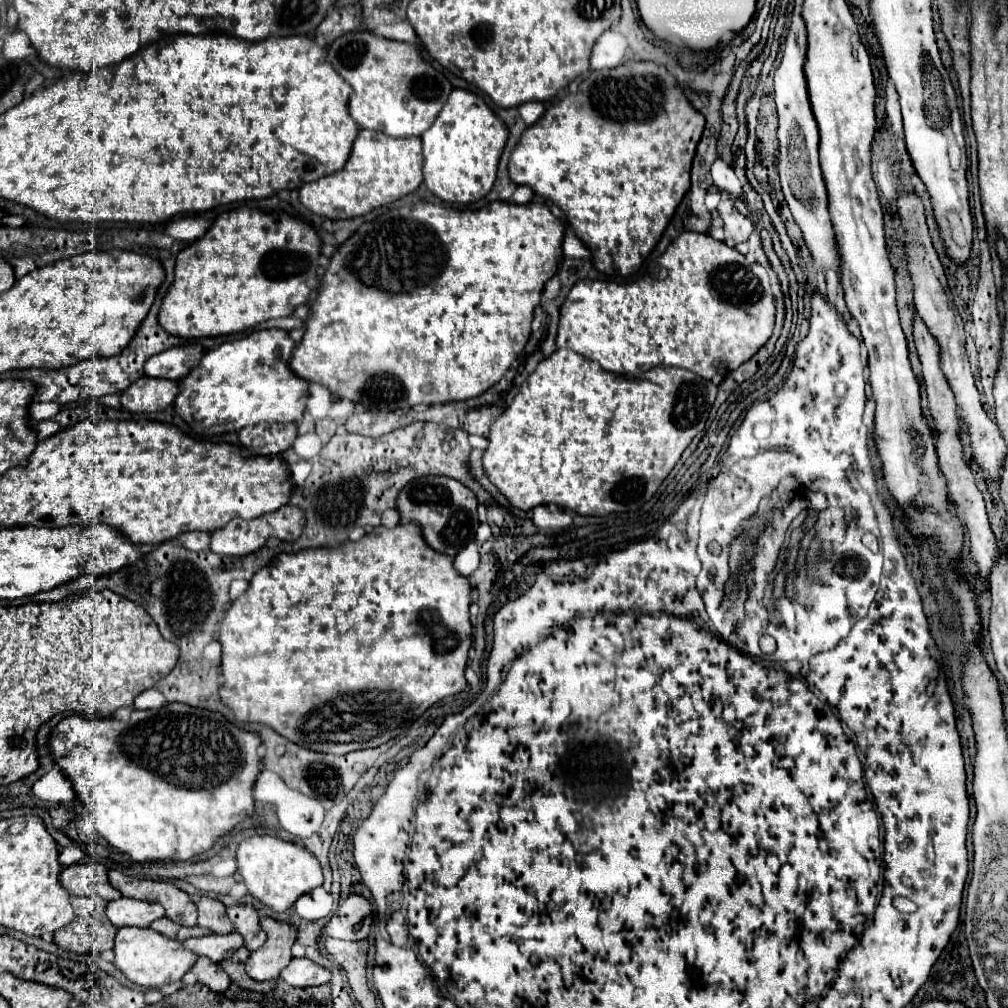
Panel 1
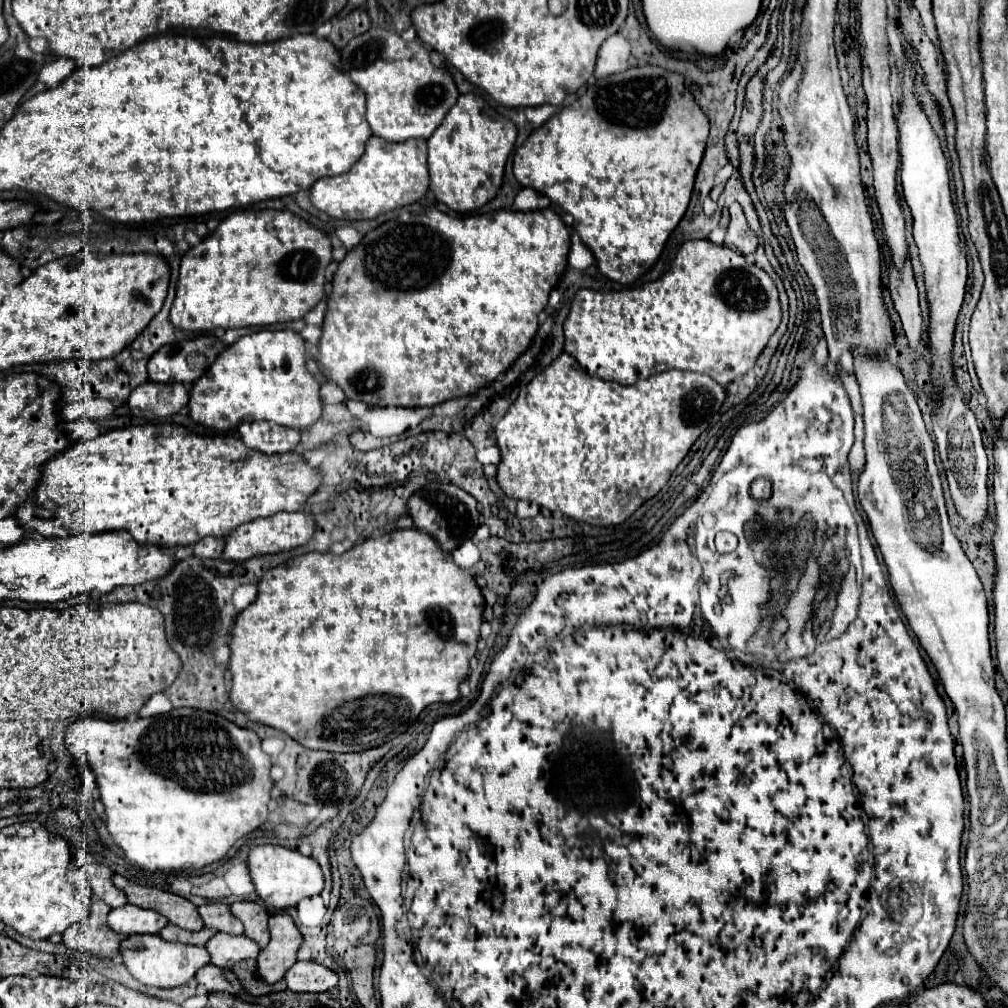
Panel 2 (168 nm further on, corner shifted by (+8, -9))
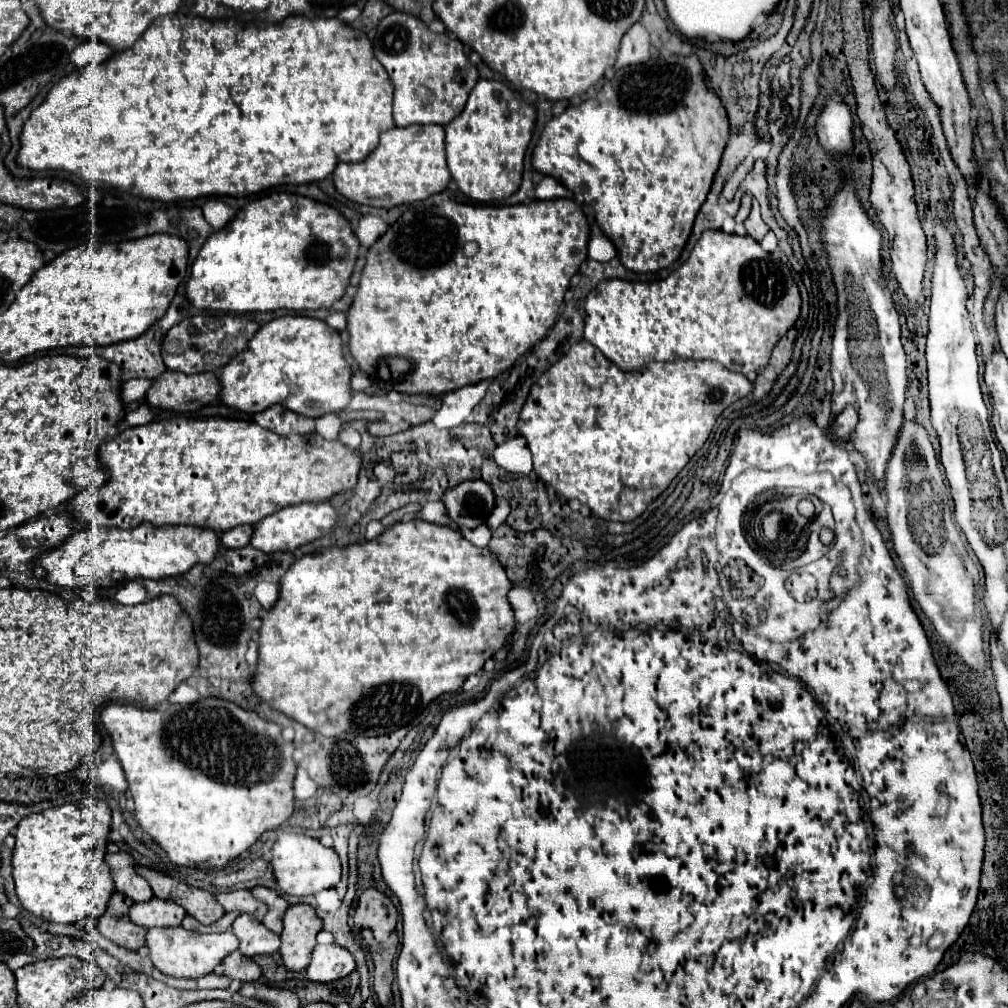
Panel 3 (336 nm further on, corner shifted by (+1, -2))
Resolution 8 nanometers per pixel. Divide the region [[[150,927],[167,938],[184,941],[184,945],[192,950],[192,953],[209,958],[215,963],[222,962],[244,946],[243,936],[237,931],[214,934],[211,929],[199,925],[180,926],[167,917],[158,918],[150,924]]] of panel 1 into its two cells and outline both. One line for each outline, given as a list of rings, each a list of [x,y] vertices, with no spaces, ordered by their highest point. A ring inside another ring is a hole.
[[[167,917],[158,918],[158,920],[150,924],[150,927],[152,930],[167,936],[167,938],[178,939],[180,941],[186,941],[189,938],[208,936],[212,933],[211,929],[199,925],[192,927],[180,926]]]
[[[237,931],[227,934],[214,934],[208,936],[189,938],[184,945],[198,956],[204,956],[215,963],[220,963],[233,952],[244,946],[243,936]]]

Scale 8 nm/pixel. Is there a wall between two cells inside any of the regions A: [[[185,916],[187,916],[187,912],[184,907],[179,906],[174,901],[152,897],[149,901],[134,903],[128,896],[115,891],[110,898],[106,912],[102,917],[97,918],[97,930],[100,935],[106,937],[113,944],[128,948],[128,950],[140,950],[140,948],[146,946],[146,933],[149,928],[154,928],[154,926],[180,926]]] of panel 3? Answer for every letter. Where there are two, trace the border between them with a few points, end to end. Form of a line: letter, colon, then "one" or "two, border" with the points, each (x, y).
A: two, border (134, 903), (128, 909), (128, 916), (135, 923), (147, 929)

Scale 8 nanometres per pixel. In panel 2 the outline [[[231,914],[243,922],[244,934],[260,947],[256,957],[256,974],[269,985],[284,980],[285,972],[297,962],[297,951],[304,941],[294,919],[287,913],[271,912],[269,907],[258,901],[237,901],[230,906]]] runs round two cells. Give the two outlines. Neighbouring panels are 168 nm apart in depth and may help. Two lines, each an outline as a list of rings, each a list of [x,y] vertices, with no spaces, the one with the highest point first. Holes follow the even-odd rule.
[[[237,901],[230,906],[231,914],[243,922],[244,934],[257,943],[260,949],[267,947],[270,941],[268,919],[269,907],[258,901]]]
[[[273,911],[268,919],[270,941],[256,957],[256,974],[269,985],[284,980],[285,972],[297,962],[297,951],[304,941],[294,919],[287,913]]]

